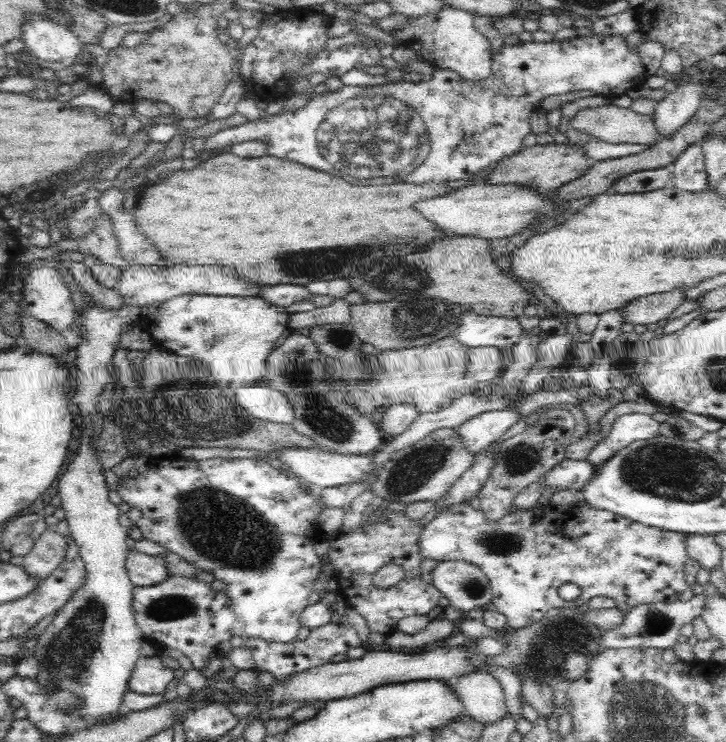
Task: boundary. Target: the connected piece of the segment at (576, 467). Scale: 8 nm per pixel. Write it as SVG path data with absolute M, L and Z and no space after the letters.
M564 459L543 475L543 484L552 490L581 490L590 480L595 464L584 460Z

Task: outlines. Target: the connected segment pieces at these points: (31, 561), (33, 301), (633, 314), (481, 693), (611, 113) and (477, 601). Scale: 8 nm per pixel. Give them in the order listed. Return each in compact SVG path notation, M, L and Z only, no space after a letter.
M48 527L24 556L22 569L38 581L44 581L66 558L66 538Z
M56 267L35 268L29 272L22 290L26 311L58 332L67 329L79 313L74 310L62 275L63 270Z
M672 289L668 292L641 296L622 308L624 322L636 324L654 324L667 318L686 300L685 290Z
M486 671L465 674L445 681L464 705L464 714L486 726L508 714L505 696L498 680Z
M615 105L580 110L569 127L591 138L613 144L652 145L658 138L654 116L640 116L630 108Z
M446 560L438 562L431 573L432 583L455 609L463 615L471 610L485 609L492 603L493 591L490 580L467 560Z

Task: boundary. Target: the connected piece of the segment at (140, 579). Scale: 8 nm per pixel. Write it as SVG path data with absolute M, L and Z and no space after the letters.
M135 548L129 551L125 566L133 587L156 586L170 578L162 557L148 556Z

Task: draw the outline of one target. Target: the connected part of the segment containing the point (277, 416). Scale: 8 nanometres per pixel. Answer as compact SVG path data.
M254 383L241 386L233 392L236 402L254 418L278 424L291 424L294 420L294 410L288 402L288 397L267 385Z

